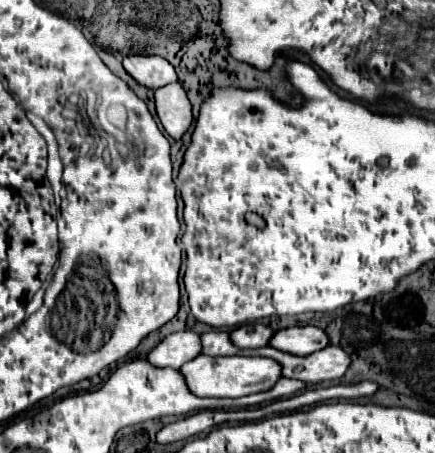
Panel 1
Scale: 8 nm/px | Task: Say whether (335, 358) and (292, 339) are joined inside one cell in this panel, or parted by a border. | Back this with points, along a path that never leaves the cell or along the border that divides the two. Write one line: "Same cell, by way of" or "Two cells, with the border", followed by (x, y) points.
Two cells, with the border (268, 346), (285, 353), (306, 356), (306, 354), (325, 349), (330, 344)

